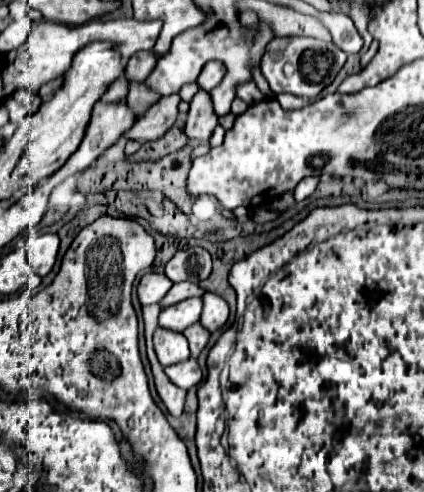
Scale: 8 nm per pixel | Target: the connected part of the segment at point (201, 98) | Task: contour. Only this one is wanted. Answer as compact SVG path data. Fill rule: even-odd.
M200 88L190 102L190 112L188 112L188 120L186 120L186 136L208 140L212 136L216 124L218 124L218 116L214 112L210 92Z

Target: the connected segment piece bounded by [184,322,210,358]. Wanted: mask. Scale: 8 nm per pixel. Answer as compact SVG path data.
M196 322L196 324L192 324L192 326L188 326L188 328L184 330L184 336L186 336L186 340L190 342L190 352L192 352L192 356L198 358L200 350L208 344L210 332L208 332L200 322Z

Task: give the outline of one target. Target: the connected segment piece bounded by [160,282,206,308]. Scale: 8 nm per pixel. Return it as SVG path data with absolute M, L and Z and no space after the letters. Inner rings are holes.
M180 282L180 284L174 284L168 294L160 300L160 306L170 306L174 302L180 302L180 300L186 300L186 298L192 298L192 296L202 296L206 290L200 288L198 284L194 282Z

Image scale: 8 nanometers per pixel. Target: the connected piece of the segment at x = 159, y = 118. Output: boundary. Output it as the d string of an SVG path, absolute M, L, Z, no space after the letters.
M170 94L160 98L130 130L128 134L124 134L126 140L134 138L134 140L158 140L160 136L164 136L176 122L178 118L178 104L180 104L180 96L178 94Z

